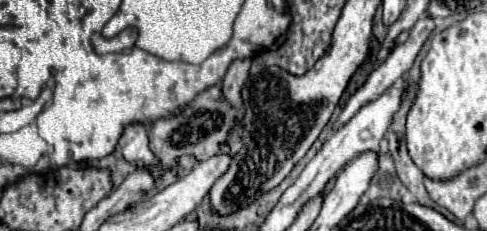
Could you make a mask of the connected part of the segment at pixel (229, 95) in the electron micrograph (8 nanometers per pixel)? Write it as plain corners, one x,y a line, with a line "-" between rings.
234,60
222,80
222,98
232,108
238,108
242,104
240,90
248,78
248,70
250,70
250,60

